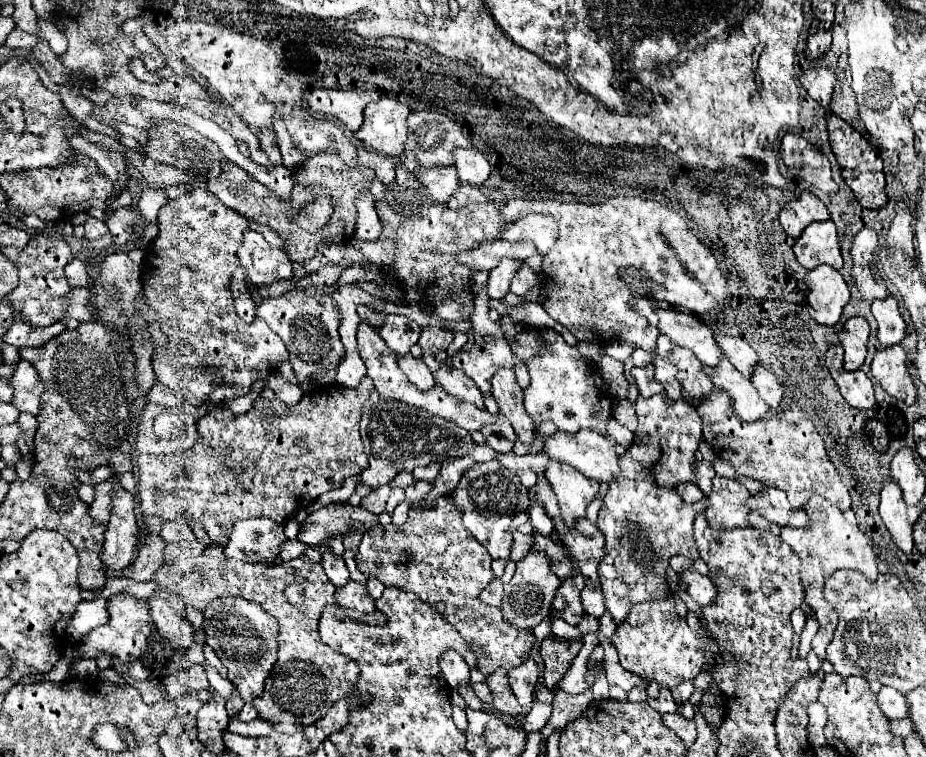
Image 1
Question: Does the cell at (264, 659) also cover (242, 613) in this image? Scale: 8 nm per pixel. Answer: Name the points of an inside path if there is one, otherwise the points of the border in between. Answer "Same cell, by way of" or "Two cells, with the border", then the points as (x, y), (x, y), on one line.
Same cell, by way of (270, 643), (252, 615)

